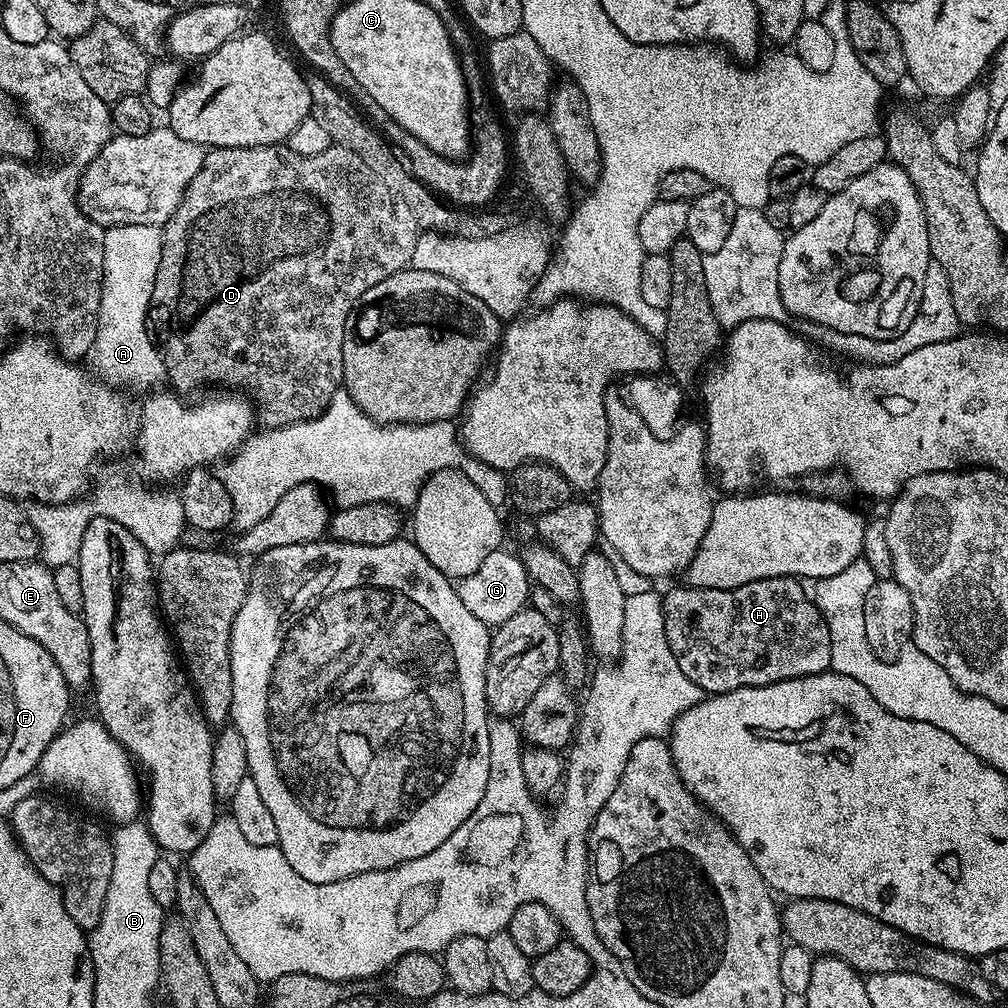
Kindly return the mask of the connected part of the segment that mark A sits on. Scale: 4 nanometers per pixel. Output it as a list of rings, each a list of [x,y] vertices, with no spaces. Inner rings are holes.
[[[116,224],[104,229],[102,302],[98,306],[98,334],[94,334],[90,368],[103,383],[120,390],[152,390],[166,380],[164,360],[154,343],[148,318],[163,241],[163,231],[154,224]]]

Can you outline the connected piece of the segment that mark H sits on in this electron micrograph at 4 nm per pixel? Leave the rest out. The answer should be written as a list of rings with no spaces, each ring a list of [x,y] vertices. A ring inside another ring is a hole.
[[[794,576],[762,578],[737,588],[672,588],[663,593],[666,642],[682,674],[706,694],[729,692],[739,688],[757,688],[781,684],[799,676],[813,676],[831,669],[830,630],[818,610],[815,599]]]

